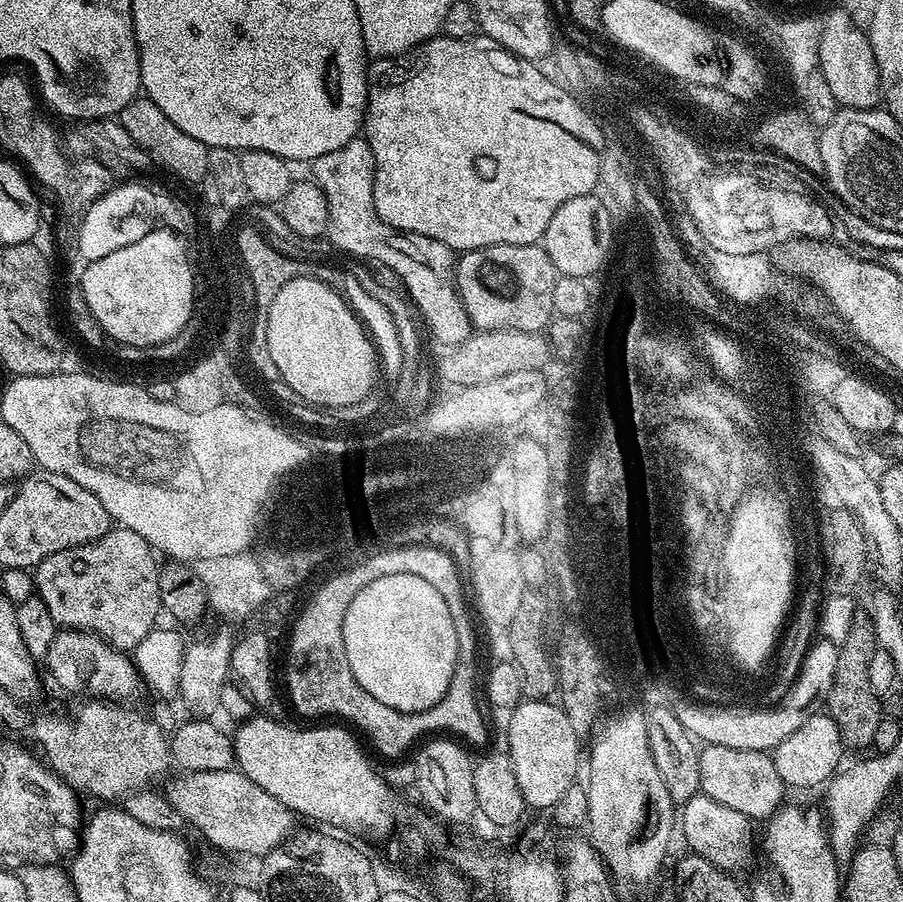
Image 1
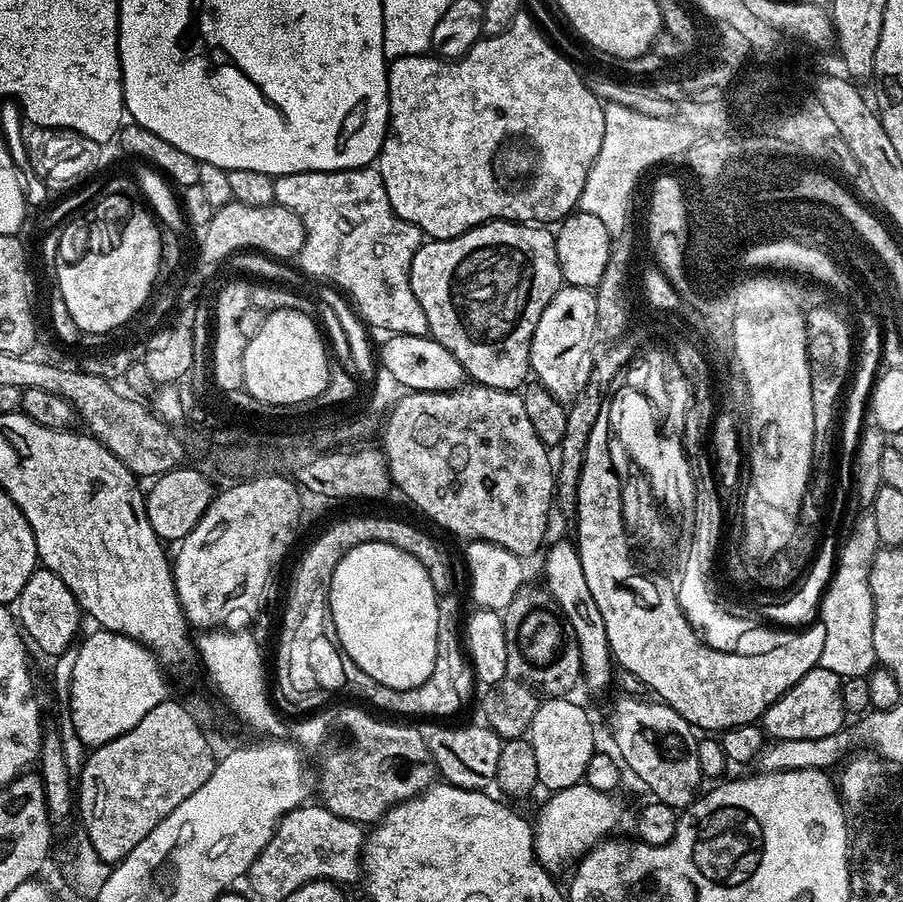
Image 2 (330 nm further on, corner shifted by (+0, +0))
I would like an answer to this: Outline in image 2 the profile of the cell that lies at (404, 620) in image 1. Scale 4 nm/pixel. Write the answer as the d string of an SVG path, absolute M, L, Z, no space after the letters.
M366 542L365 544L354 546L354 550L347 552L342 558L342 562L338 562L338 566L334 570L334 578L330 582L330 590L328 591L328 604L332 608L334 626L340 639L341 648L374 682L394 690L410 690L411 688L420 688L428 681L436 665L439 599L434 590L434 582L430 582L430 574L426 574L422 562L418 562L418 558L414 558L410 554L406 554L402 550L382 542Z

